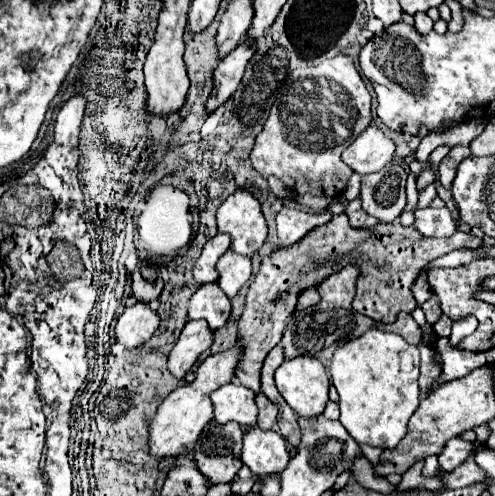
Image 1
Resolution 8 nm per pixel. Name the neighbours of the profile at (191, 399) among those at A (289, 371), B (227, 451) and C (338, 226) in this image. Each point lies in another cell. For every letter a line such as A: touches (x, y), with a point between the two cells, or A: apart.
A: apart
B: touches (200, 433)
C: touches (239, 358)

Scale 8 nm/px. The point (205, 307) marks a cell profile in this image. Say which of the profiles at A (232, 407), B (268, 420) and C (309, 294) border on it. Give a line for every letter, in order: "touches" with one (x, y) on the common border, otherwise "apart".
A: apart
B: apart
C: apart

